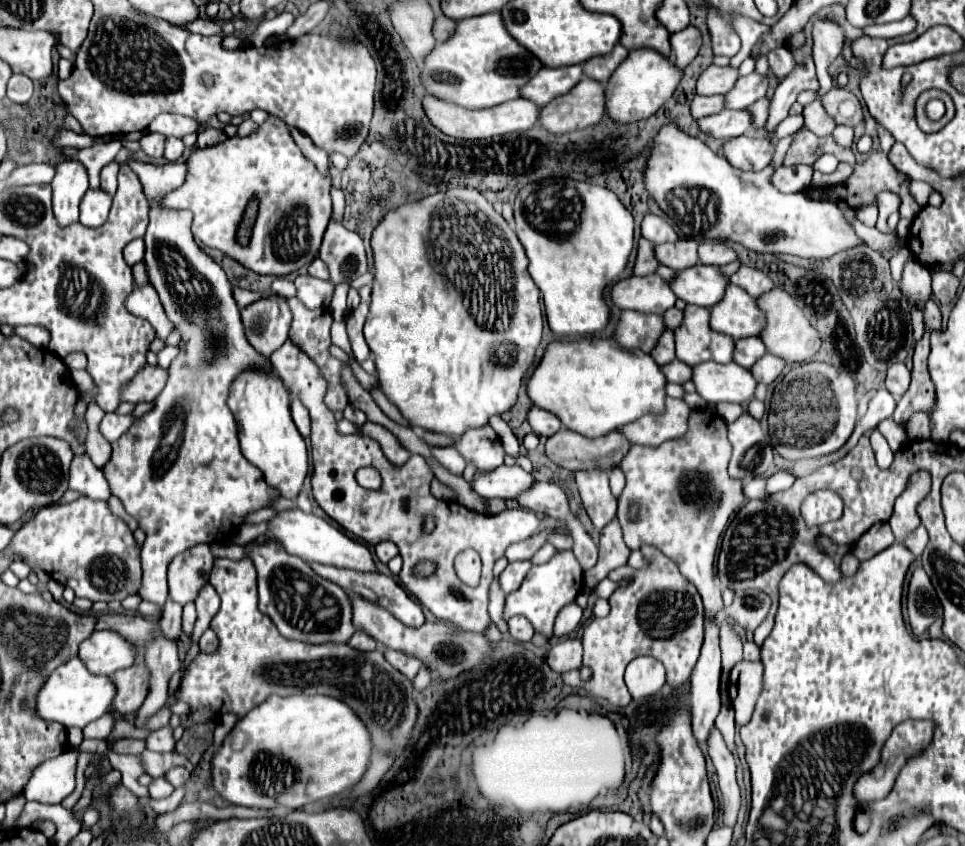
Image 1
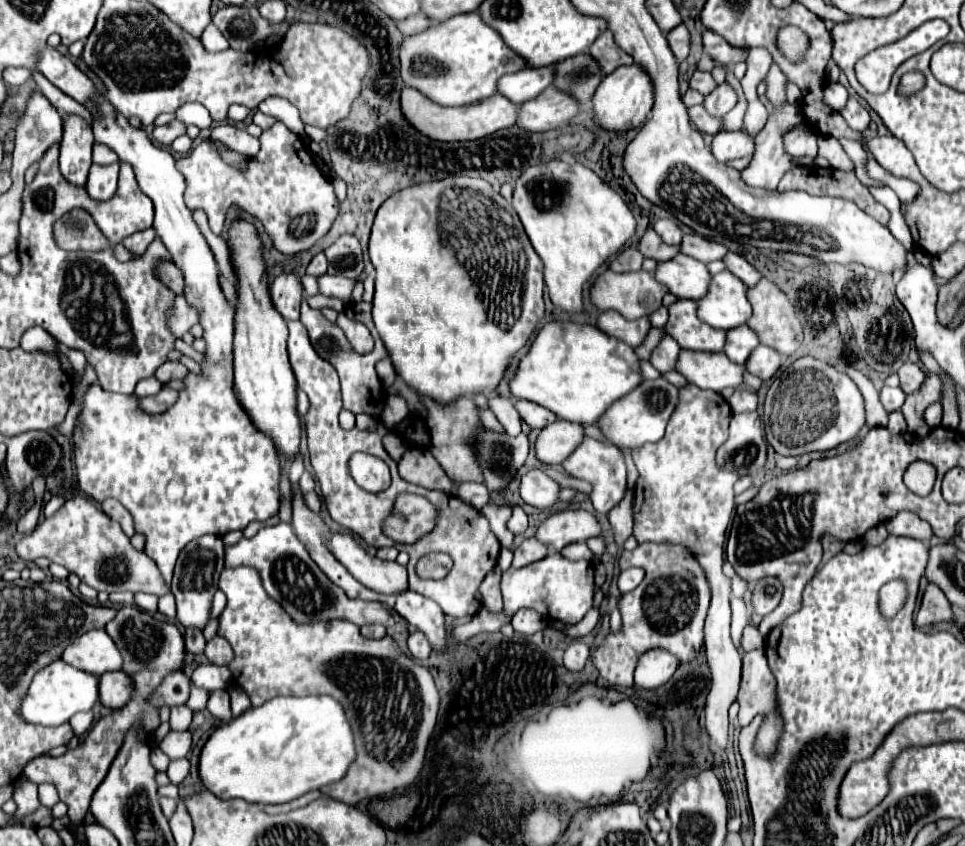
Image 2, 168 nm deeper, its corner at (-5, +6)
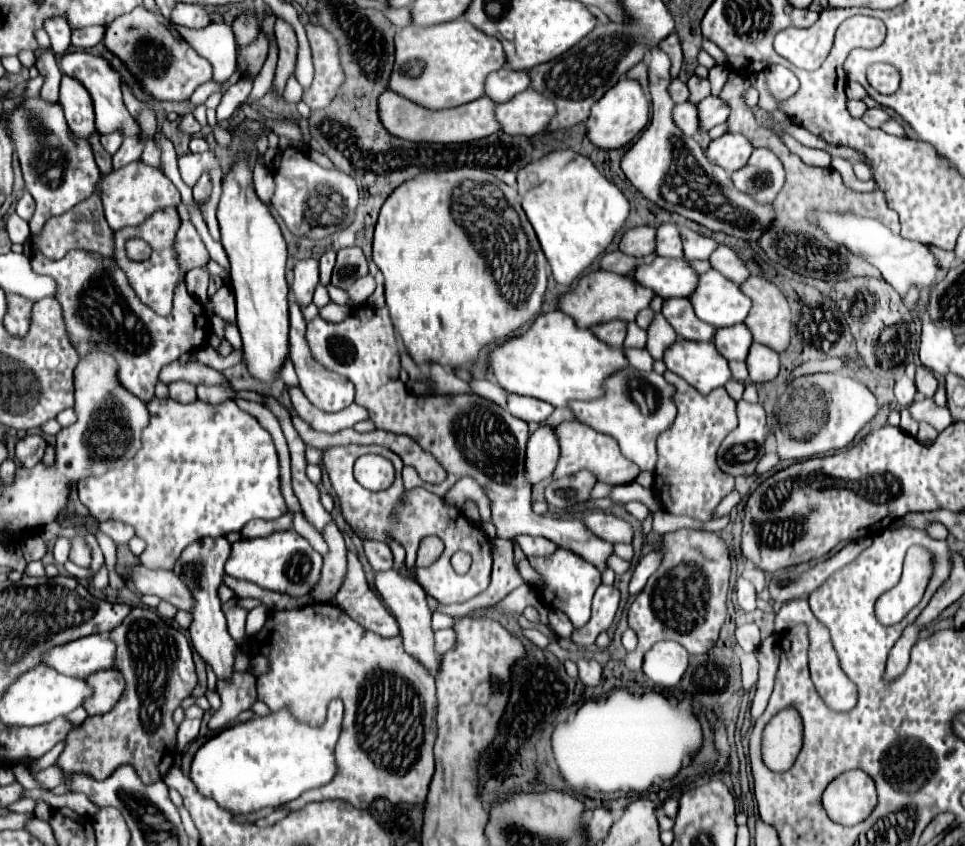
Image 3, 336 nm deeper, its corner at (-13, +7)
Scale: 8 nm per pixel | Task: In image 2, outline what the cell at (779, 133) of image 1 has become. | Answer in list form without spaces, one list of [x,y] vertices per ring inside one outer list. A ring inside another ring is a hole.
[[[828,84],[824,96],[826,96],[826,104],[832,106],[834,110],[842,110],[848,102],[848,92],[842,84]]]

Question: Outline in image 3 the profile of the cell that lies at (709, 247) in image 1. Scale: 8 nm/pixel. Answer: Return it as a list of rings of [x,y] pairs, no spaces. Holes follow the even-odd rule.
[[[682,229],[682,241],[684,241],[684,257],[688,261],[710,259],[710,253],[714,253],[714,249],[718,249],[718,243],[712,237],[700,235],[690,229]]]

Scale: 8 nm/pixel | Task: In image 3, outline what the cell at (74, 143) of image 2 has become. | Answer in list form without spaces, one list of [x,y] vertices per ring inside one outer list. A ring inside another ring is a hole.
[[[66,75],[62,77],[60,105],[64,109],[70,131],[78,139],[88,139],[92,133],[96,133],[92,99],[90,99],[88,91],[80,85],[80,81],[76,81],[72,77],[66,77]]]

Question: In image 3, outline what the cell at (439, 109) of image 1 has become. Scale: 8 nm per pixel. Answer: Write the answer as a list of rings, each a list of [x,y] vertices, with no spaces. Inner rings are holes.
[[[386,91],[382,93],[382,97],[378,99],[380,103],[380,119],[384,123],[384,127],[402,139],[408,141],[426,141],[426,143],[466,143],[466,141],[474,141],[474,139],[482,139],[486,135],[494,135],[500,131],[498,119],[494,117],[494,101],[490,101],[490,97],[480,97],[472,103],[460,105],[460,107],[452,107],[452,109],[444,109],[444,111],[430,111],[414,101],[408,101],[406,97],[394,93],[394,91]]]

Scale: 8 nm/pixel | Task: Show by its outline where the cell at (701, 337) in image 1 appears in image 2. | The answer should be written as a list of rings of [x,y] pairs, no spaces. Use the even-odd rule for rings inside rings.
[[[676,300],[668,306],[668,334],[680,344],[680,348],[688,350],[704,350],[704,352],[722,352],[726,342],[726,332],[716,330],[696,316],[694,300]]]

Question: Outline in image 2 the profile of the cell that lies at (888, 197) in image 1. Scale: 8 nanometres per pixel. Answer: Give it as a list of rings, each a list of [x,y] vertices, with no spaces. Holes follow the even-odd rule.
[[[846,140],[846,142],[840,142],[842,144],[842,148],[846,150],[846,154],[854,160],[854,164],[856,164],[856,176],[860,178],[860,182],[862,184],[866,184],[866,186],[880,186],[882,182],[876,182],[876,180],[872,180],[872,178],[868,178],[868,174],[866,174],[866,170],[864,170],[864,162],[866,162],[866,150],[862,148],[862,144],[860,142],[856,142],[856,140]]]

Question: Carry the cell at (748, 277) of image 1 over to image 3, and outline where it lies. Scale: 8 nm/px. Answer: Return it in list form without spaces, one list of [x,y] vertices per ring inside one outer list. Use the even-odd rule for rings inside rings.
[[[720,245],[712,257],[710,257],[712,269],[720,271],[724,277],[732,279],[734,283],[742,283],[750,277],[750,269],[746,267],[746,263],[736,255],[736,251],[732,251],[726,245]]]

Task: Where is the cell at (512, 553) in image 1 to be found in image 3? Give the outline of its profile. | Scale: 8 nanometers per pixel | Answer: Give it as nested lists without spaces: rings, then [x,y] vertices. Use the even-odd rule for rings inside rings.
[[[586,511],[580,515],[584,525],[600,539],[606,539],[608,543],[630,543],[632,541],[632,529],[626,521],[604,513],[604,511]]]

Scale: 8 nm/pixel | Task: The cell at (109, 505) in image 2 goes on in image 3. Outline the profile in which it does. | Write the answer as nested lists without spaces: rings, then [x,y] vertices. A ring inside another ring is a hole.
[[[104,521],[100,523],[100,531],[114,539],[114,543],[124,545],[134,537],[134,529],[122,521]]]

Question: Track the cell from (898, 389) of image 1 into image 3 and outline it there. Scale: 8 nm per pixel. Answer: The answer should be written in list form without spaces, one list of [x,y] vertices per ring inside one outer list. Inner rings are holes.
[[[918,367],[916,369],[916,389],[918,389],[918,393],[922,393],[924,397],[934,397],[936,387],[938,387],[938,381],[932,375],[932,371],[926,369],[926,367]]]

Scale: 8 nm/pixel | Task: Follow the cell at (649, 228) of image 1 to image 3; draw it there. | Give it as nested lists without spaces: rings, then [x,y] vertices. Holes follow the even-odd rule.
[[[662,223],[656,233],[656,255],[682,257],[682,237],[674,223]]]

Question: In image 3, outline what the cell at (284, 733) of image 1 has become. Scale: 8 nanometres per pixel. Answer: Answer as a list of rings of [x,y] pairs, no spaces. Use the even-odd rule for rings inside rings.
[[[334,699],[328,705],[324,723],[306,725],[298,721],[290,707],[266,717],[254,717],[246,723],[236,723],[210,741],[194,755],[190,779],[204,797],[214,799],[220,807],[234,813],[254,813],[264,807],[280,807],[294,801],[312,787],[326,785],[338,773],[334,761],[334,745],[342,731],[342,701]]]

